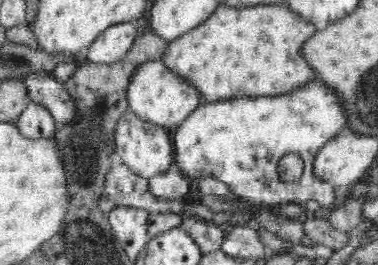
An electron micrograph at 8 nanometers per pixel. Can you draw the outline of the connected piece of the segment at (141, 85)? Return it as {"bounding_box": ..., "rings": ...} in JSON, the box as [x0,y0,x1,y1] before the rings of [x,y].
{"bounding_box":[128,61,208,131],"rings":[[[151,61],[141,64],[132,77],[131,88],[128,89],[131,111],[142,118],[147,123],[161,126],[162,128],[173,131],[177,126],[182,125],[184,121],[191,117],[202,105],[208,104],[207,99],[203,96],[202,90],[192,84],[188,77],[176,73],[176,70],[168,68],[163,61]]]}

